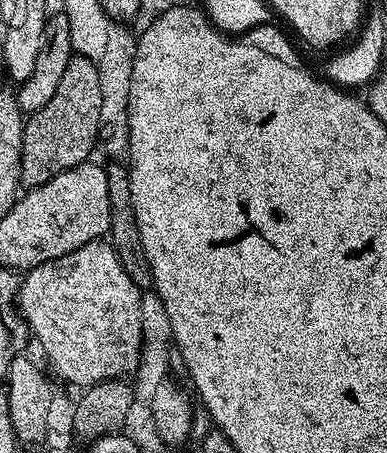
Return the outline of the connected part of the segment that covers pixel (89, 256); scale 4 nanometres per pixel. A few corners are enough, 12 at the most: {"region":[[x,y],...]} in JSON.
{"region":[[96,240],[25,272],[17,308],[85,387],[138,370],[141,288]]}

